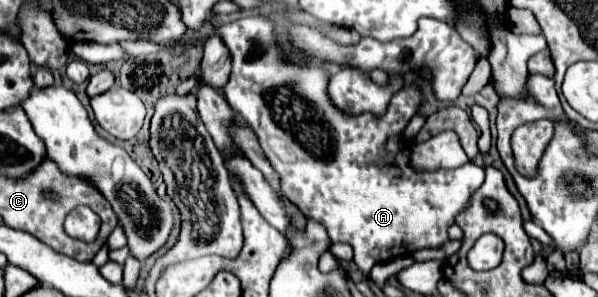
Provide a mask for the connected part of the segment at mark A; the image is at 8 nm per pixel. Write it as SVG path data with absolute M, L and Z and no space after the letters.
M269 17L237 19L215 29L215 33L221 35L233 57L231 79L223 89L227 91L227 101L257 133L265 157L281 175L285 197L295 203L305 217L323 223L333 243L349 243L355 253L353 261L363 273L369 273L375 263L387 263L419 249L439 249L449 241L447 229L453 225L453 217L465 209L473 191L483 183L485 173L471 161L459 169L419 171L411 167L411 145L405 141L403 131L423 103L419 83L395 93L383 115L343 115L343 111L335 111L331 99L327 99L329 73L323 67L325 63L319 59L303 63L285 59Z

